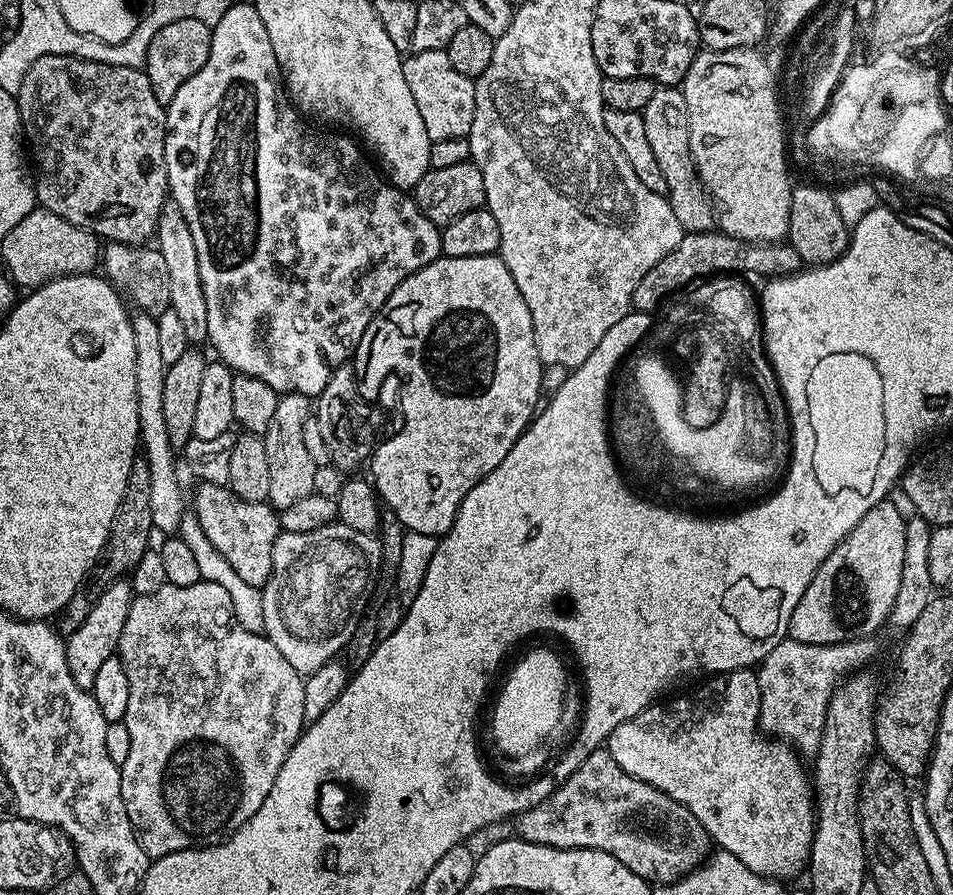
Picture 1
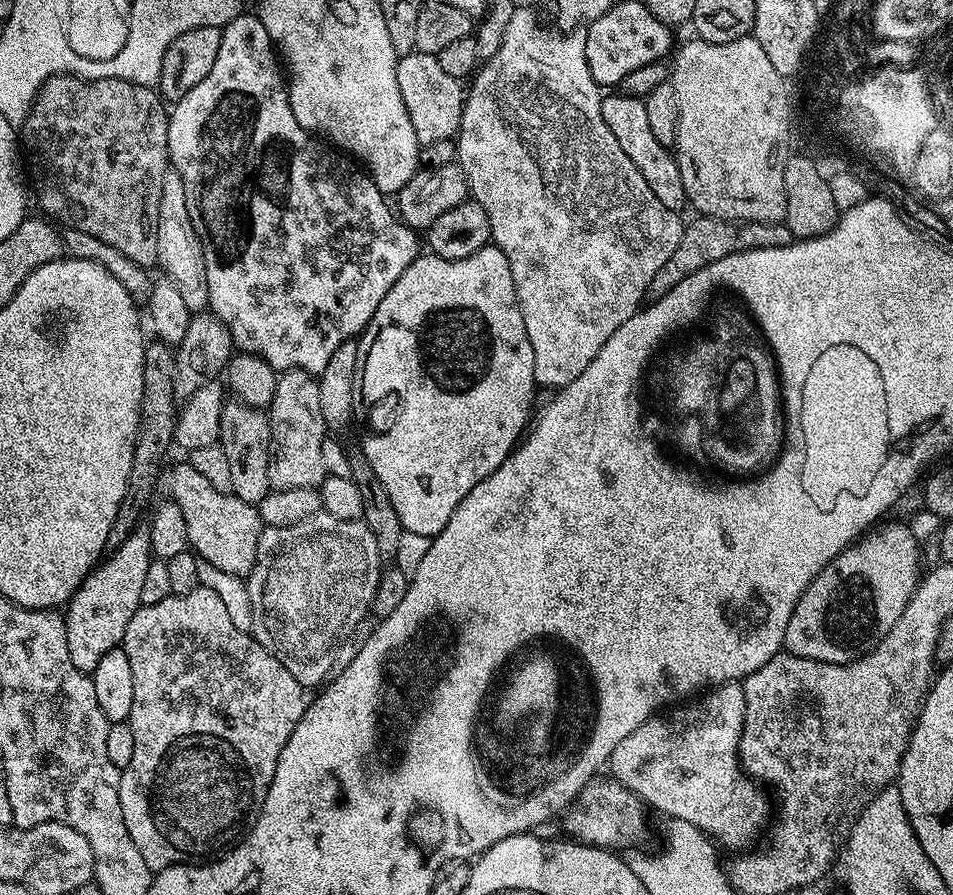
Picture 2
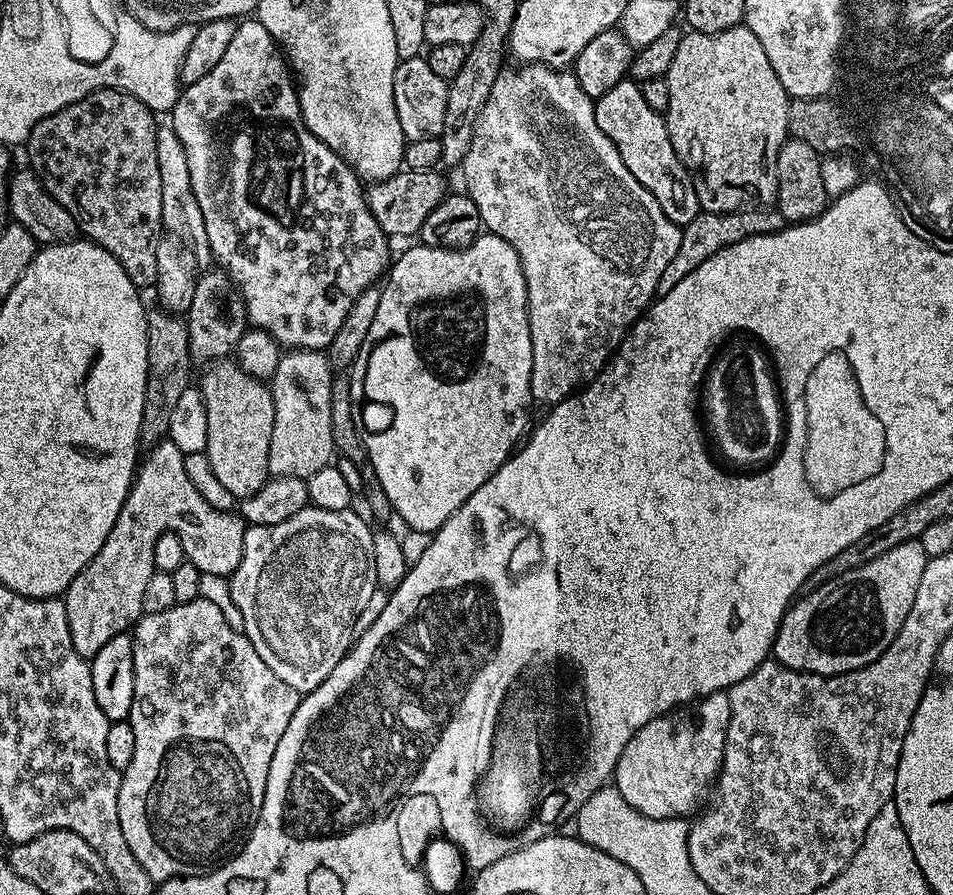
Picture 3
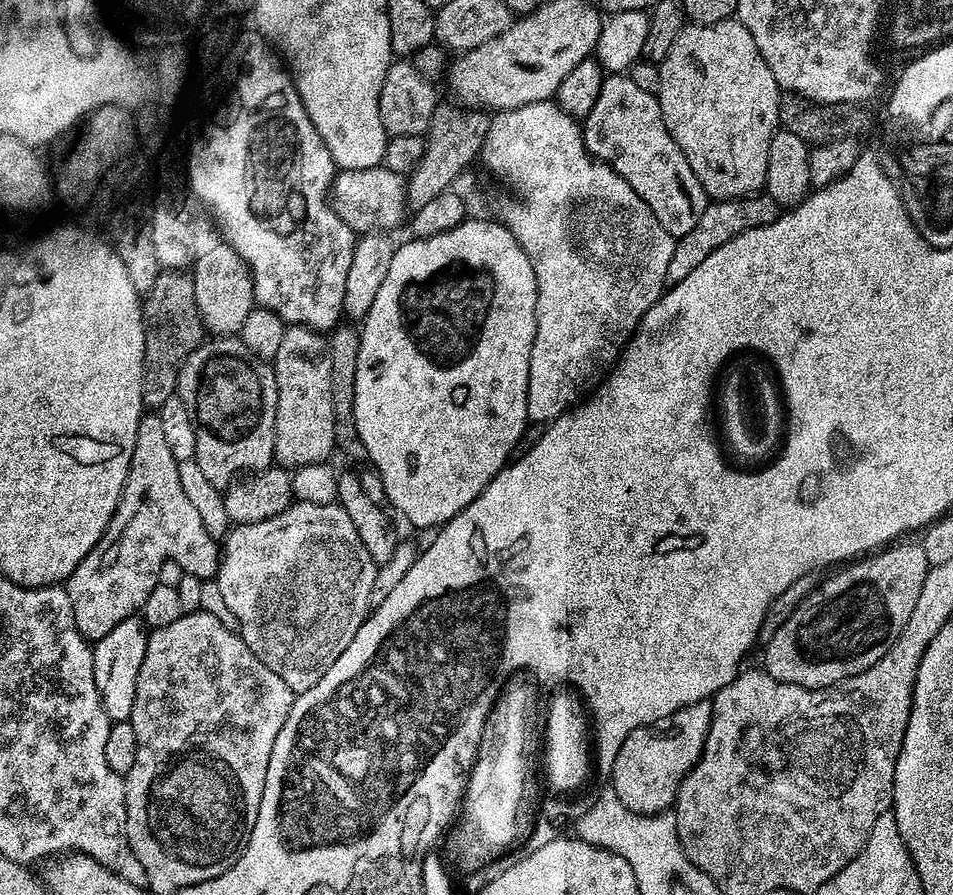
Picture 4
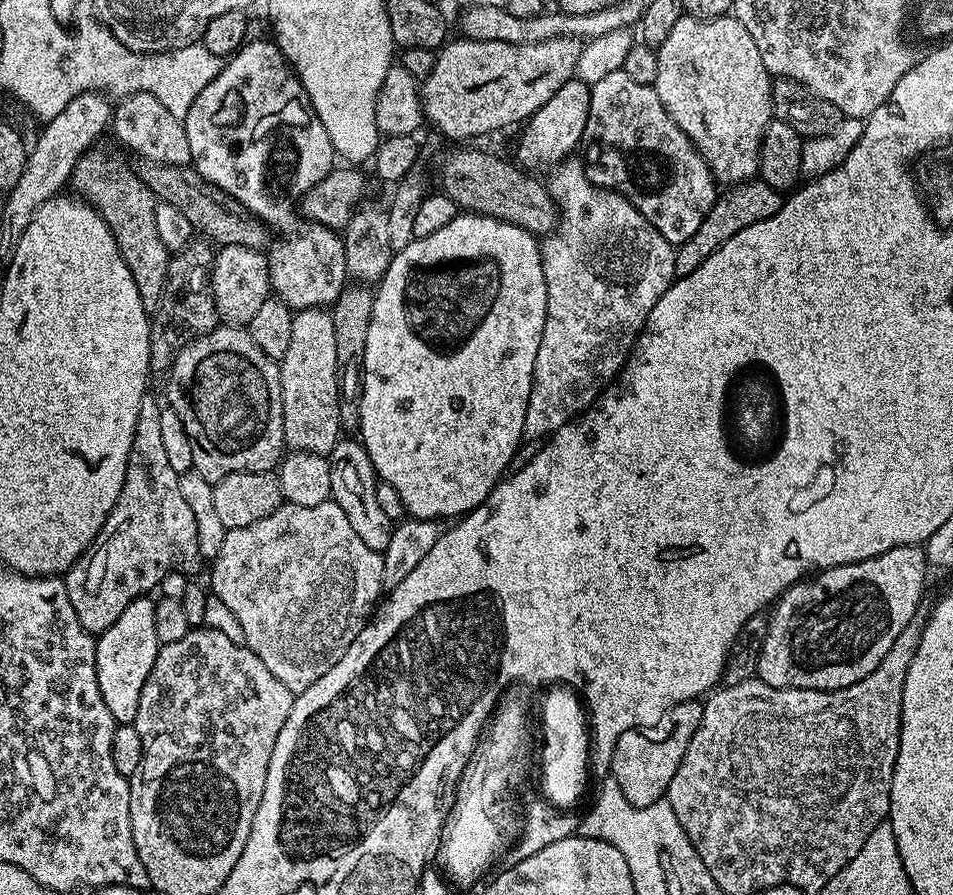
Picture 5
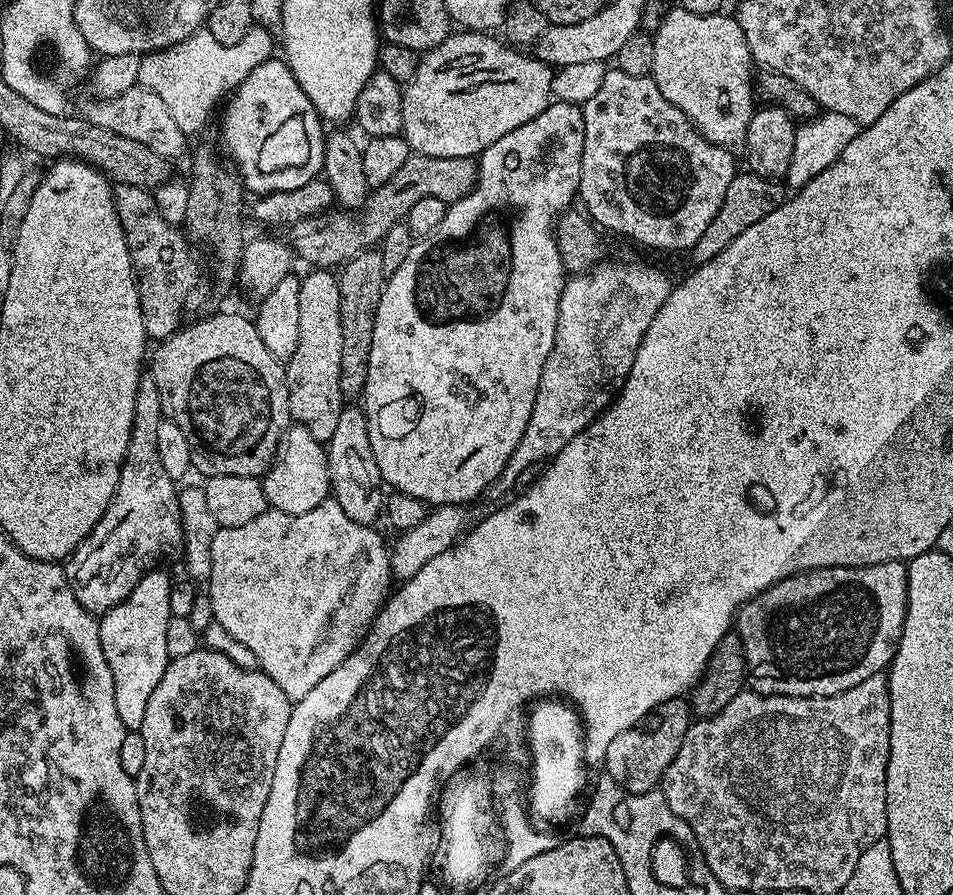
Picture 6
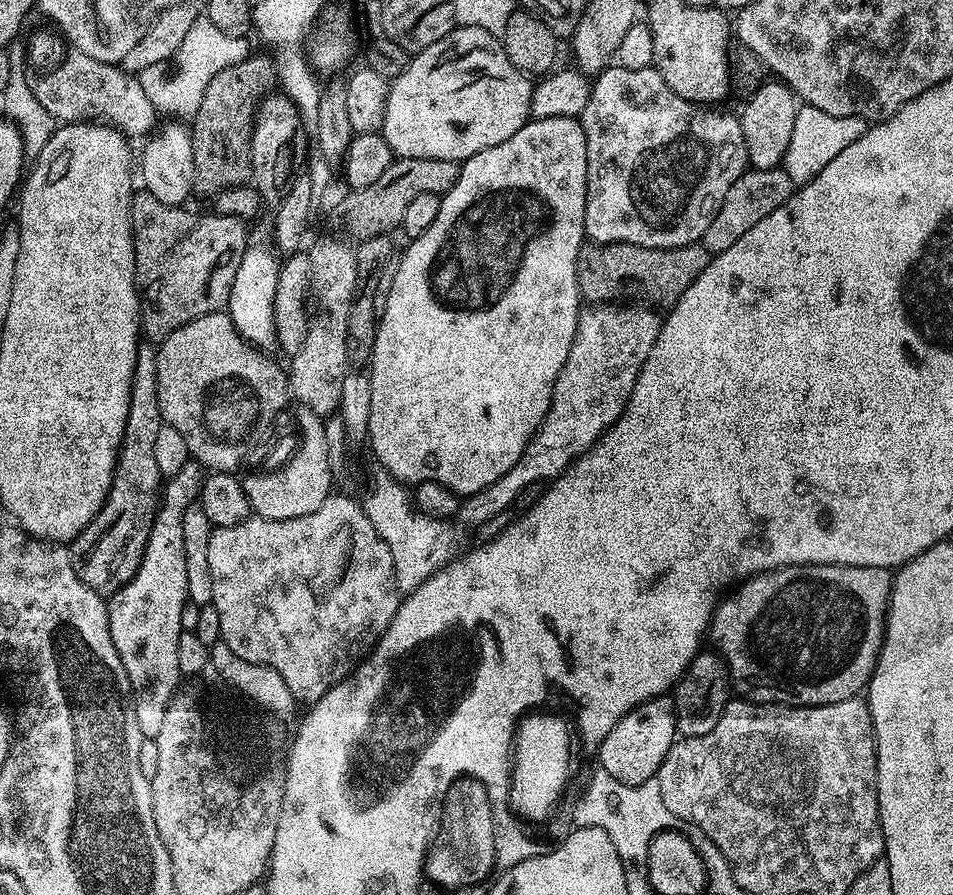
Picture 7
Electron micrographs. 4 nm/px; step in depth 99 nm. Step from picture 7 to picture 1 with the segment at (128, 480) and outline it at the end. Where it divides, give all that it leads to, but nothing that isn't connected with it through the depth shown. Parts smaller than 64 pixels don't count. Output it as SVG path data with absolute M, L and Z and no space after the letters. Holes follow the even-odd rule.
M201 483L199 487L196 492L196 508L194 508L198 526L202 526L202 531L206 533L206 538L210 538L218 554L222 554L226 562L234 566L234 571L238 574L238 578L242 578L242 582L263 589L270 578L274 542L282 531L277 509L267 502L246 502L246 498L238 498L238 494L234 494L231 488L222 484ZM127 579L116 580L100 595L98 602L94 602L94 610L86 617L86 622L78 626L67 637L66 666L70 666L70 678L78 682L78 686L92 689L98 679L98 669L106 662L106 658L117 655L122 638L122 626L126 626L126 614L134 599L132 585Z

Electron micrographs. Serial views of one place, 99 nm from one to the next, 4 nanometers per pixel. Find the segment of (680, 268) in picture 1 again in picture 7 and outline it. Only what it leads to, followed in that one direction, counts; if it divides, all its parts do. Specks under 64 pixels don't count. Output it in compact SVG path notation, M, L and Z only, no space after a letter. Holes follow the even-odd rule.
M783 167L770 170L758 170L757 168L745 170L738 178L738 182L730 186L718 214L714 214L714 222L706 226L702 241L705 250L710 254L730 250L730 246L734 246L734 242L738 242L738 238L742 238L746 230L754 230L754 226L758 226L758 222L762 222L766 214L774 214L774 210L778 210L782 202L789 200L793 191L794 185L790 174L786 174Z

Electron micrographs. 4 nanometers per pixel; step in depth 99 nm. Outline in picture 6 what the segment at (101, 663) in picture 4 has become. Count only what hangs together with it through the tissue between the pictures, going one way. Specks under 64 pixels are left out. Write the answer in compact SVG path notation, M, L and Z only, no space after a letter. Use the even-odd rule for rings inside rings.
M160 571L145 572L128 597L98 620L102 650L114 674L118 710L128 732L139 732L142 718L146 718L150 694L154 694L154 686L162 682L162 674L166 674L170 659L166 650L166 626L170 626L173 617L170 614L170 590L174 580Z

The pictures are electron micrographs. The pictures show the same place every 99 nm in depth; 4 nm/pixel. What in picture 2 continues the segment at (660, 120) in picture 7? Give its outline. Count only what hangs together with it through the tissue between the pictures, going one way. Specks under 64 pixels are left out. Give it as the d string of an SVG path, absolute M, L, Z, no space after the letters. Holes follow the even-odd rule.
M605 95L600 102L602 118L606 121L606 126L610 126L610 134L618 138L618 146L626 150L626 158L634 162L638 174L646 178L646 186L654 190L662 206L666 206L674 213L679 213L680 207L688 204L688 195L686 186L682 186L682 174L675 155L670 151L669 145L658 142L658 138L654 138L654 130L650 130L650 117L646 114L643 99L638 96L615 95Z

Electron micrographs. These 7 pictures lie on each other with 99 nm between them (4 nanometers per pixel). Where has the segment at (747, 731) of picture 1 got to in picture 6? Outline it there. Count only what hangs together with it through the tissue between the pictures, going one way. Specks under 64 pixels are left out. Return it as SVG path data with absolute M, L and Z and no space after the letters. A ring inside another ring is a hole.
M687 699L662 702L647 718L635 724L630 730L618 734L606 750L603 771L625 792L651 792L664 779L664 772L674 762L674 754L686 738L686 730L694 722L692 709Z

